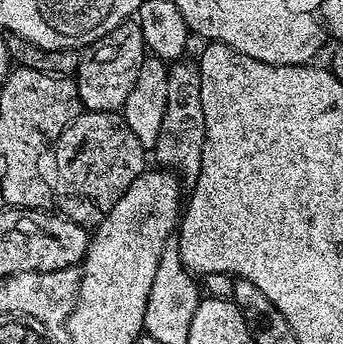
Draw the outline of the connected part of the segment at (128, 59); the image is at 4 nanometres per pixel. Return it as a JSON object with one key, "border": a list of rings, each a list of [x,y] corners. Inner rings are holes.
{"border":[[[136,20],[124,22],[119,28],[111,28],[107,36],[84,47],[75,75],[82,107],[95,112],[120,111],[127,96],[131,96],[131,88],[135,88],[135,76],[139,76],[139,68],[145,63],[146,57],[143,32]]]}

